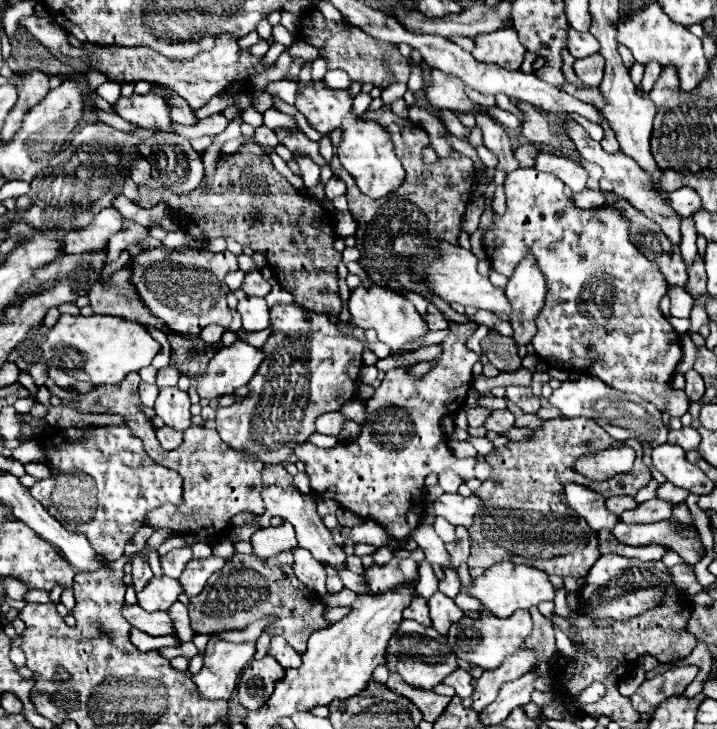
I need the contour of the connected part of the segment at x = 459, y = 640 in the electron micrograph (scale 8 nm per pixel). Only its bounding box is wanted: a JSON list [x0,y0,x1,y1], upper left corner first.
[447,610,533,670]

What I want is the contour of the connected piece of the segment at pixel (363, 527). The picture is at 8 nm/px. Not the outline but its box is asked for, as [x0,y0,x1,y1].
[333,520,389,548]

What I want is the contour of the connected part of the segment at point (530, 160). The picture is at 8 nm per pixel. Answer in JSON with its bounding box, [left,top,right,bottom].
[513,142,545,168]

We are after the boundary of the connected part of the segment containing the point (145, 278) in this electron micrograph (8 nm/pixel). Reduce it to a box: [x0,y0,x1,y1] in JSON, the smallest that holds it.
[131,248,237,338]

